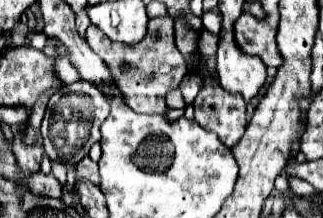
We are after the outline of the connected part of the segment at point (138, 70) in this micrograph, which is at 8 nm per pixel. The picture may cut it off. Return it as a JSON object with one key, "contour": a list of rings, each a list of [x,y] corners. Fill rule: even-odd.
{"contour":[[[170,16],[152,18],[152,44],[148,38],[140,44],[116,44],[108,40],[100,30],[86,30],[86,42],[98,56],[104,58],[104,62],[110,62],[114,82],[134,112],[162,114],[166,108],[166,94],[176,90],[184,78],[184,58],[174,44],[172,22],[174,20]]]}

